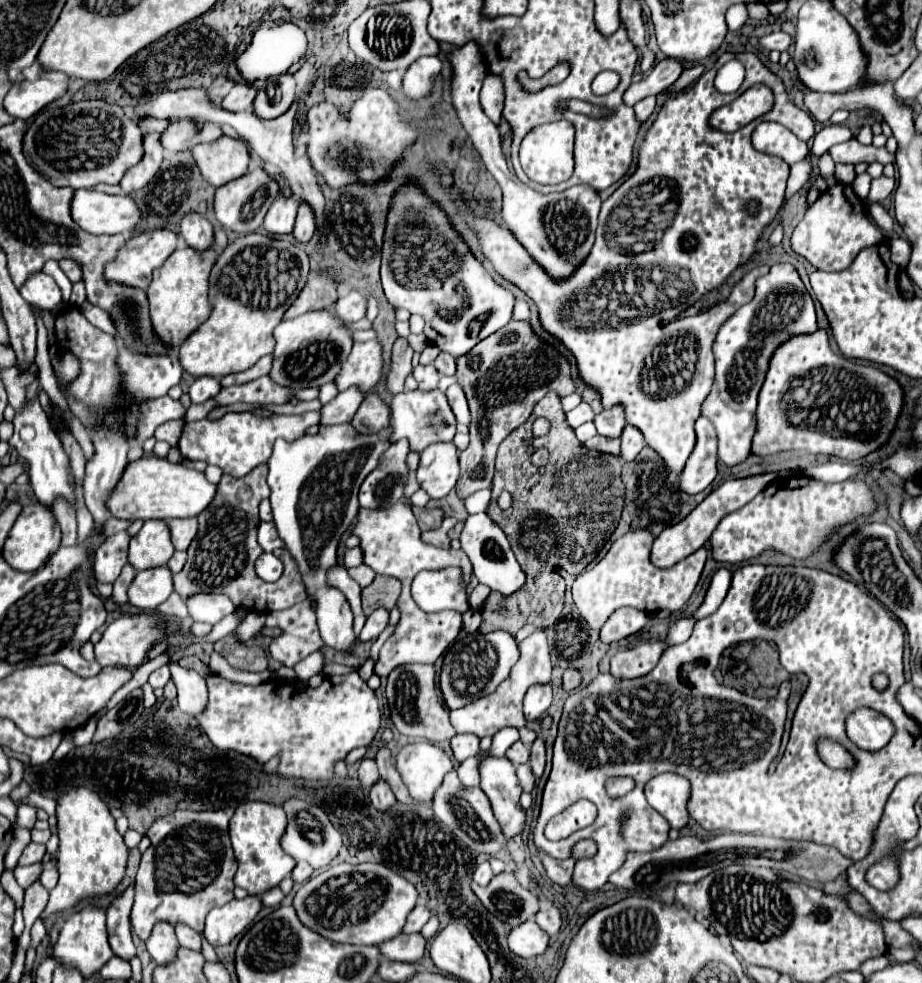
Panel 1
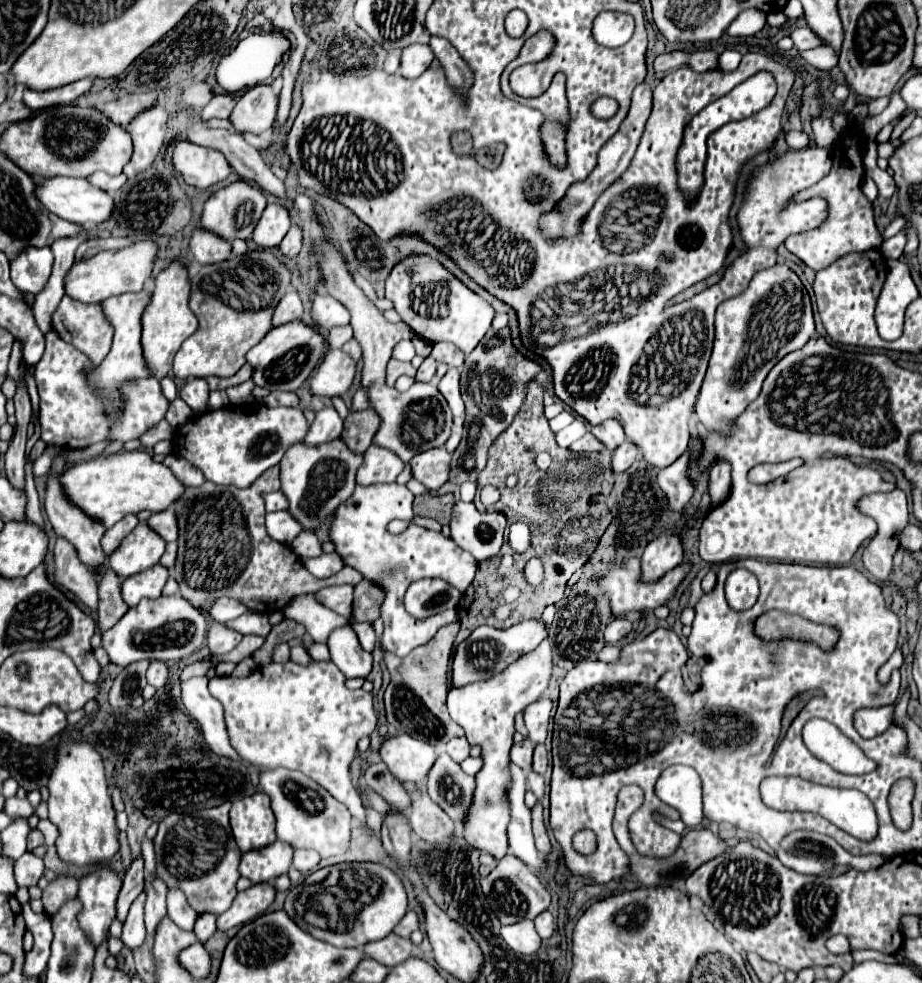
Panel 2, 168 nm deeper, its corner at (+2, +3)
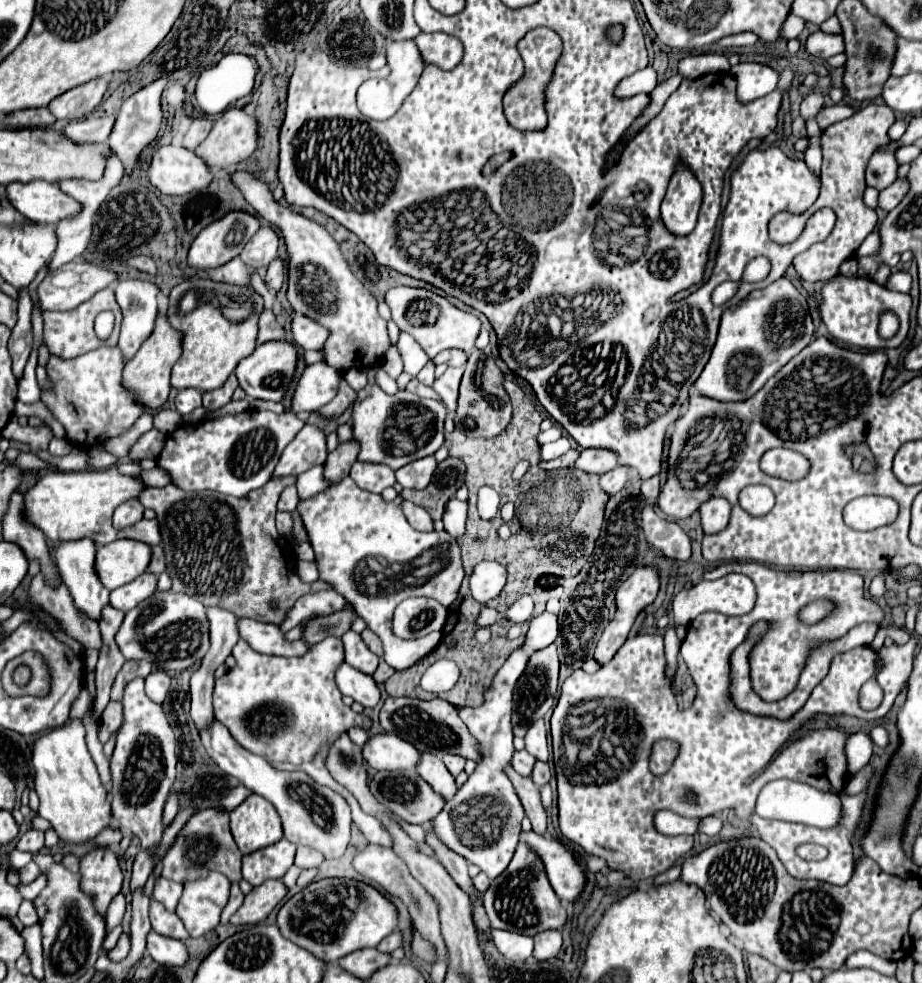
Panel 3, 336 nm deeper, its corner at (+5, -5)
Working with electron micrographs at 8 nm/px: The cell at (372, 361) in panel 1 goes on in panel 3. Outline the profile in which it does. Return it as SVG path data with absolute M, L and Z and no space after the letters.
M320 361L314 365L308 365L296 385L294 397L292 397L292 411L318 411L324 405L328 405L340 385L340 373L334 371L328 363Z

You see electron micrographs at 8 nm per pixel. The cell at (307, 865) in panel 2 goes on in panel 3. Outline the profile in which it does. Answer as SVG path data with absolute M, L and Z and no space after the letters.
M298 847L294 865L296 865L296 867L302 867L302 869L314 869L314 867L318 867L322 861L324 861L324 857L318 855L318 851L306 849L306 847Z

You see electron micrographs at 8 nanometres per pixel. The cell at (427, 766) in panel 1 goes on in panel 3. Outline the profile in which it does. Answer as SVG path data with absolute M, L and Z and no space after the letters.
M386 733L372 735L362 747L362 755L368 765L378 771L410 771L418 767L418 761L422 757L422 753L412 743Z

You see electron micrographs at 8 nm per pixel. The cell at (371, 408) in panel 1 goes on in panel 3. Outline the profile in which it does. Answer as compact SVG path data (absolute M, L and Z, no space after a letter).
M352 439L352 441L346 441L346 443L340 443L326 459L324 463L324 473L326 473L326 479L330 479L332 483L338 483L338 479L344 479L348 473L350 473L350 467L358 461L358 443Z

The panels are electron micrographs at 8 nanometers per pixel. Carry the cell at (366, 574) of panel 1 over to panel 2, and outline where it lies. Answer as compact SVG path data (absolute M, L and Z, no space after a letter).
M279 465L267 469L251 487L225 487L205 481L199 487L185 487L185 495L177 499L179 549L175 561L175 579L181 595L197 609L207 611L219 597L243 601L251 611L271 615L289 605L291 599L319 591L329 585L357 585L363 577L353 567L343 567L339 573L317 579L313 577L287 543L269 539L265 531L265 493L279 491Z

